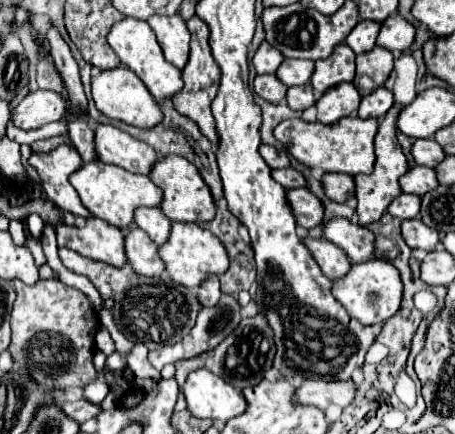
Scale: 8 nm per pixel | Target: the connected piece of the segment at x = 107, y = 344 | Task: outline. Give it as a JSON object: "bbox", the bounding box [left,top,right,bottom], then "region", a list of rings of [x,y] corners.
{"bbox":[96,327,114,355],"region":[[[106,327],[98,329],[98,333],[96,333],[96,347],[102,349],[106,355],[110,355],[114,351],[114,341],[112,341],[112,337],[110,337]]]}

